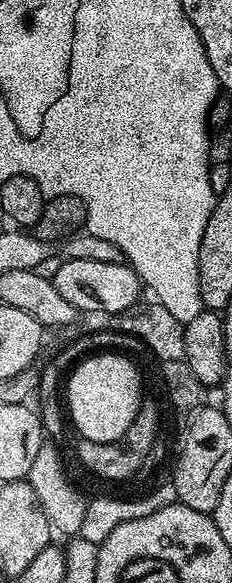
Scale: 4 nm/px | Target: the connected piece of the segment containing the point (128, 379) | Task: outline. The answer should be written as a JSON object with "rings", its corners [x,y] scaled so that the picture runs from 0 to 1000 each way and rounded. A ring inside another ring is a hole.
{"rings":[[[440,602],[418,609],[427,612],[388,612],[375,619],[341,617],[306,631],[293,652],[276,660],[276,695],[293,703],[297,727],[315,734],[319,729],[336,734],[332,748],[349,755],[466,760],[470,756],[509,756],[534,746],[534,739],[552,739],[552,732],[569,732],[569,719],[586,719],[595,700],[621,686],[612,647],[595,642],[591,630],[560,621],[573,617],[522,604]]]}

